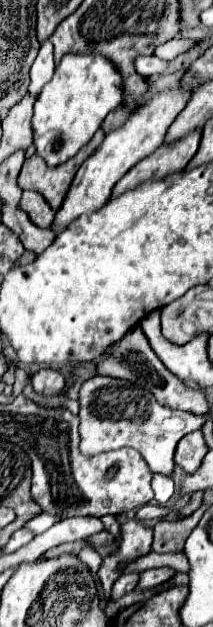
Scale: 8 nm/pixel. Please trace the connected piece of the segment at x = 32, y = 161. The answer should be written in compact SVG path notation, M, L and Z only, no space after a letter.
M100 129L72 159L68 159L68 163L62 163L60 167L48 167L38 155L32 155L20 171L18 177L18 185L22 189L32 189L32 191L40 191L44 195L44 199L48 201L48 205L52 209L60 207L60 201L64 199L78 167L82 165L82 161L86 161L94 149L104 141L104 131Z

